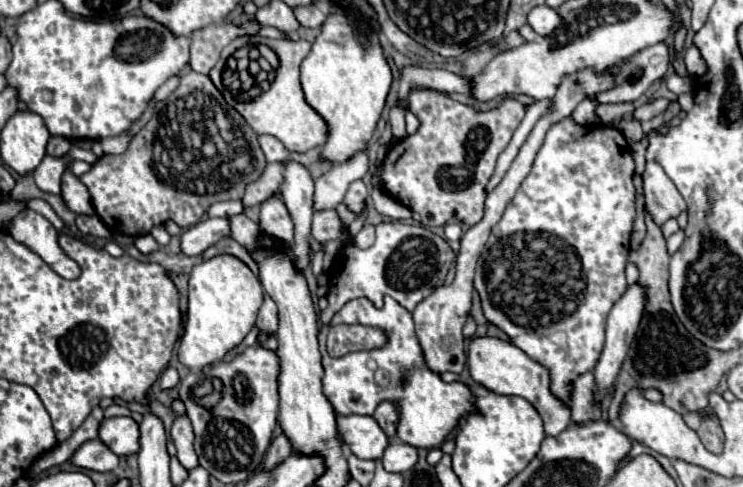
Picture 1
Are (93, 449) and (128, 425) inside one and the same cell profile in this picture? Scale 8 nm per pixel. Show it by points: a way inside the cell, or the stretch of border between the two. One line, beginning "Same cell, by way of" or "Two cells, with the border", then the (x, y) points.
Two cells, with the border (97, 439), (101, 440), (106, 446), (108, 446), (110, 450), (112, 450), (112, 452), (114, 452), (114, 454), (117, 454), (119, 457)

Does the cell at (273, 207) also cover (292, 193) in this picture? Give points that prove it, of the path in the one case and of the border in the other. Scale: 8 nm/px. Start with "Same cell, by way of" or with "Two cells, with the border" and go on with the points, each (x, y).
Two cells, with the border (278, 193), (281, 195), (282, 200), (286, 205), (286, 208)

